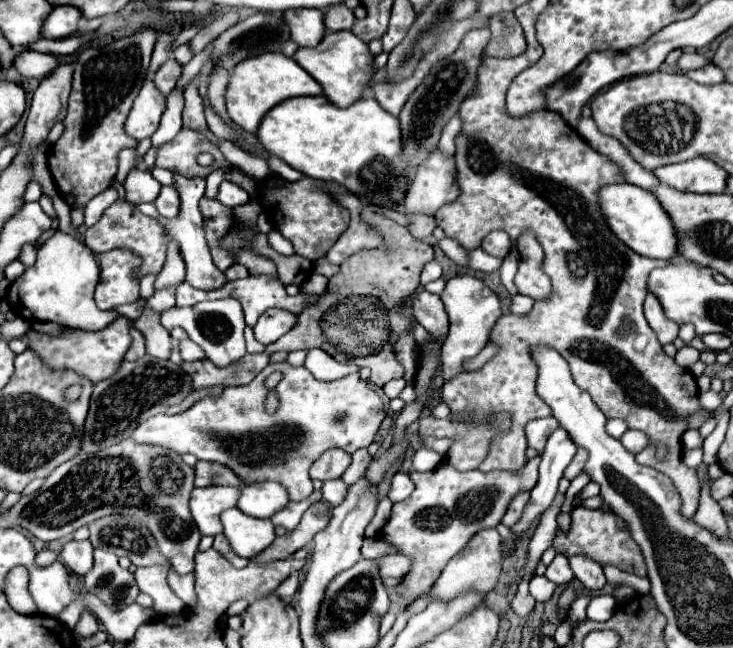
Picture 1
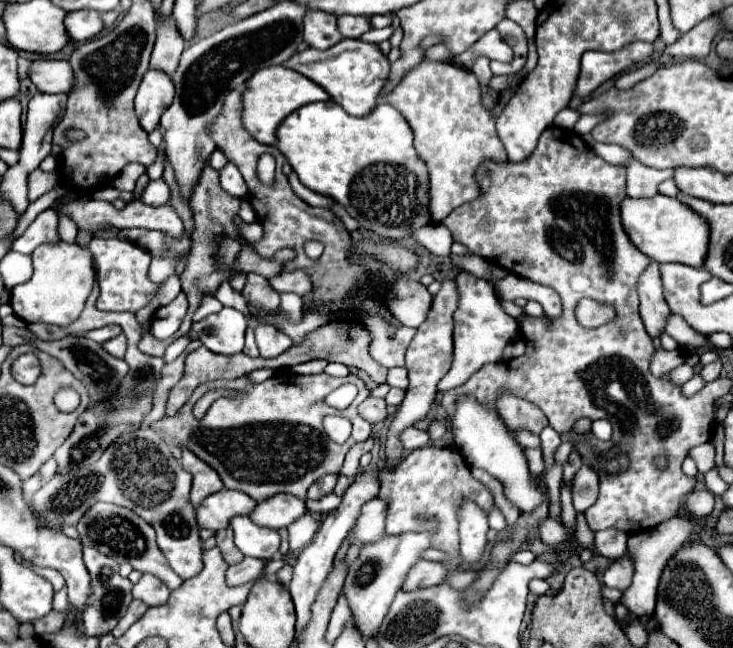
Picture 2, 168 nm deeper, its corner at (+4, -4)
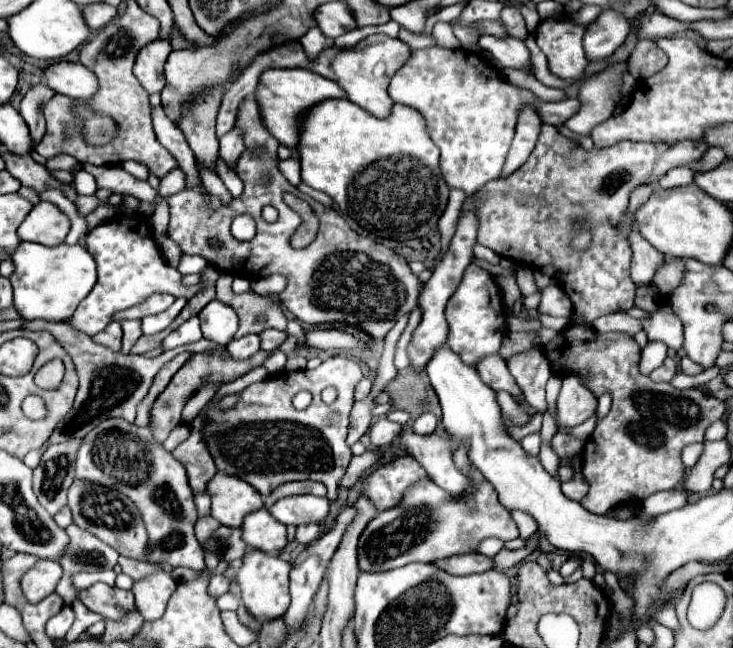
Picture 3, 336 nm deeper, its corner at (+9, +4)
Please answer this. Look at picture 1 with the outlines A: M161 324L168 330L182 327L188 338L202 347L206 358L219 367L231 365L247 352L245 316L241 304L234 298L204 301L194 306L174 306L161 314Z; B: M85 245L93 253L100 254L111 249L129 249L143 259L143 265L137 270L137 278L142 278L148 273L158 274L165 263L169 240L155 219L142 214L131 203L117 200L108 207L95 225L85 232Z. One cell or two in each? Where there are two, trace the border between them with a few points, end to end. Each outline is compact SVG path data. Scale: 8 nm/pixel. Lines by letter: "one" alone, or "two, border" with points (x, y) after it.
A: one
B: one

